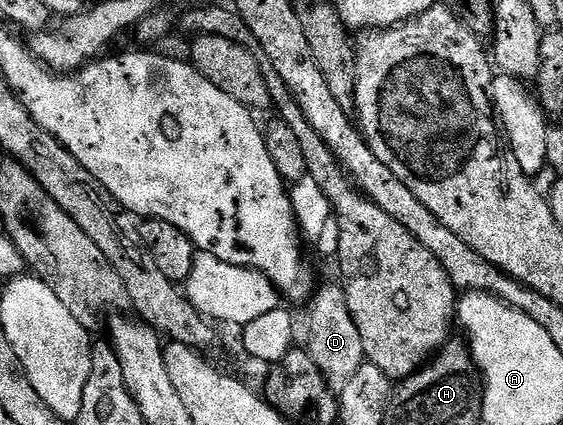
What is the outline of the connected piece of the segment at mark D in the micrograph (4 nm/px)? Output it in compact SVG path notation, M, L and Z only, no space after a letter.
M340 283L334 285L321 284L310 298L312 314L308 317L308 354L318 363L322 375L333 390L339 391L350 383L354 371L365 365L362 338L358 335L357 324L351 318L347 307L346 295Z

